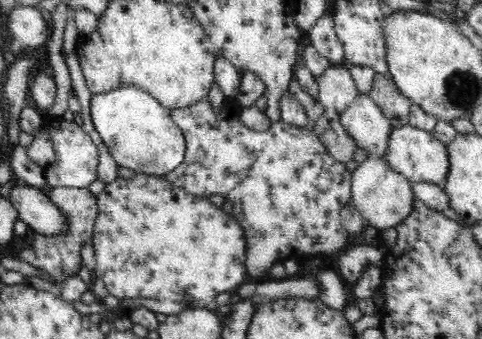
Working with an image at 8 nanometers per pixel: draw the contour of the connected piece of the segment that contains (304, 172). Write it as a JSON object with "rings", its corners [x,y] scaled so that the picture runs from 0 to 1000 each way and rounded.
{"rings":[[[427,280],[419,289],[411,307],[398,307],[386,319],[361,322],[355,327],[359,360],[376,381],[380,401],[384,404],[386,442],[384,472],[357,507],[340,513],[336,522],[342,531],[353,534],[369,555],[382,558],[394,572],[432,581],[438,572],[459,572],[467,584],[477,590],[483,614],[483,637],[498,658],[498,670],[504,684],[510,684],[510,720],[512,720],[512,764],[508,773],[512,791],[512,811],[523,820],[552,823],[554,805],[573,773],[598,764],[600,758],[618,758],[645,749],[693,749],[693,743],[710,743],[710,732],[722,720],[722,687],[710,652],[705,652],[705,619],[728,596],[728,507],[718,499],[714,481],[697,475],[689,460],[680,457],[676,434],[660,410],[660,398],[651,392],[649,369],[622,381],[622,375],[606,372],[593,357],[568,360],[556,383],[548,383],[548,392],[533,392],[527,383],[512,378],[496,348],[498,310],[488,301],[485,292],[467,292],[461,301],[461,327],[448,330],[436,307],[434,283]]]}

